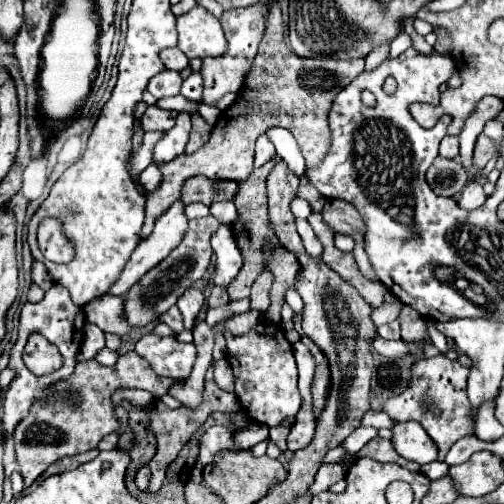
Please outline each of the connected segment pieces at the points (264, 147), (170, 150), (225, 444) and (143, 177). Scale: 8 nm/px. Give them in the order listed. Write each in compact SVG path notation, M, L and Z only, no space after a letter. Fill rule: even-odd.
M261 135L261 137L257 139L257 147L255 147L255 167L265 165L265 163L273 157L273 153L275 153L273 143L271 143L265 135Z
M179 113L175 127L169 129L167 135L155 145L153 161L155 163L165 163L165 161L171 161L173 157L181 155L187 139L189 139L189 129L191 129L191 115L189 113Z
M215 425L215 427L207 429L201 437L201 451L199 451L199 457L197 457L197 467L203 469L223 449L235 449L231 437L233 435L221 425Z
M147 167L147 169L143 169L143 171L139 173L139 181L141 181L141 185L143 185L147 191L151 191L151 189L158 187L162 181L162 173L157 171L157 167Z

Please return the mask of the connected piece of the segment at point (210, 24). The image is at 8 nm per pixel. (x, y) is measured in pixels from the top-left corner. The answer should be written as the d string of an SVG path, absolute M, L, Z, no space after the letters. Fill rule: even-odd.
M197 5L177 17L179 49L189 57L217 57L225 53L225 37L219 19L205 7Z

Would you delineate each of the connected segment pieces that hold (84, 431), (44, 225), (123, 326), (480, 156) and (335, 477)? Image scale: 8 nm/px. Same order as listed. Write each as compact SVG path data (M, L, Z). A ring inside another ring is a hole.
M135 351L119 355L113 367L105 367L95 359L79 361L75 365L73 375L69 379L49 385L41 395L37 395L37 399L29 409L29 415L17 423L17 429L13 433L13 443L15 443L17 467L25 481L25 487L29 487L53 461L95 449L107 433L117 431L119 423L113 417L113 401L111 401L111 395L115 391L149 387L151 393L167 393L177 383L185 383L185 381L183 379L171 381L171 377L157 377L151 365ZM65 393L73 395L77 401L75 403L67 401L63 397Z
M55 219L41 221L37 239L39 239L39 249L45 255L45 259L55 261L55 263L71 261L73 249L69 241L65 239L65 235L61 233L61 221L55 221Z
M103 295L101 299L95 299L87 307L83 307L87 321L95 323L105 333L115 333L119 337L133 331L133 327L127 321L125 315L125 301L117 295Z
M479 135L477 143L475 143L475 155L473 155L473 163L475 163L475 167L483 169L485 163L487 163L493 155L495 155L495 143L493 143L489 137Z
M323 463L323 465L317 469L317 473L315 473L315 481L311 483L309 493L311 493L311 495L317 495L317 493L325 491L327 487L331 487L333 483L341 481L343 477L345 477L345 475L343 475L341 465L337 465L337 463Z

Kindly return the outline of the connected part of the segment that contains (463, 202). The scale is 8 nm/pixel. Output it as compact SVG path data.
M471 181L471 183L465 185L465 189L459 195L459 207L465 209L465 211L473 211L473 209L481 207L485 203L485 199L487 199L487 195L483 193L481 183Z

